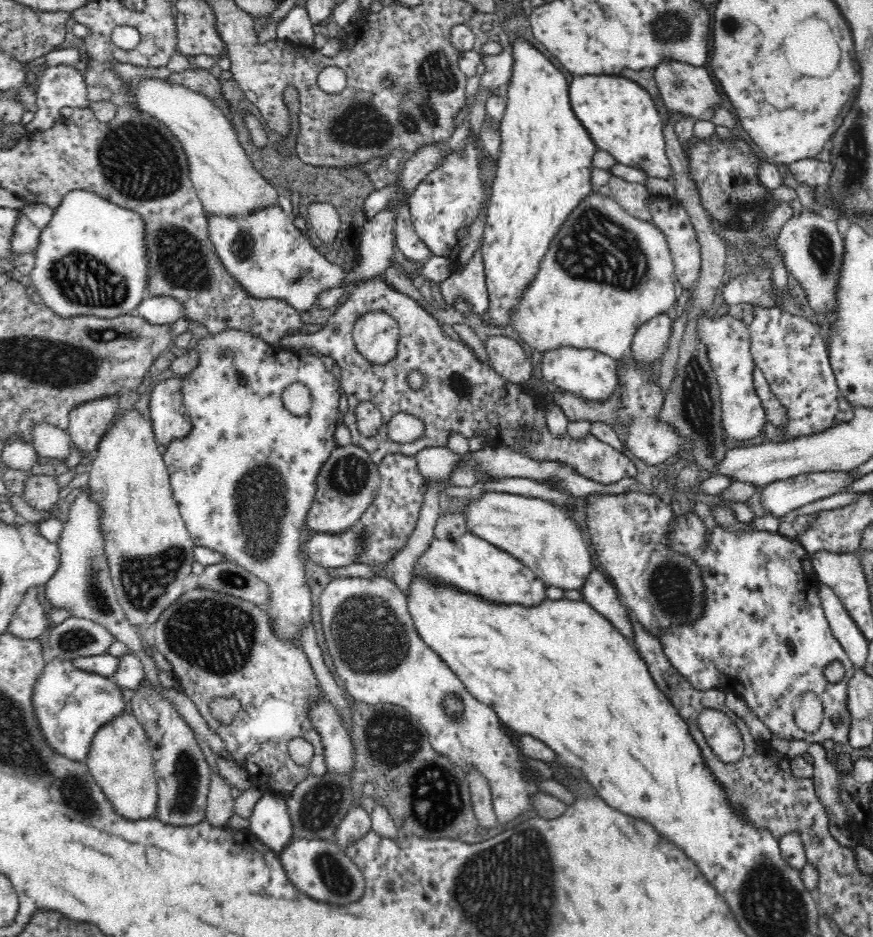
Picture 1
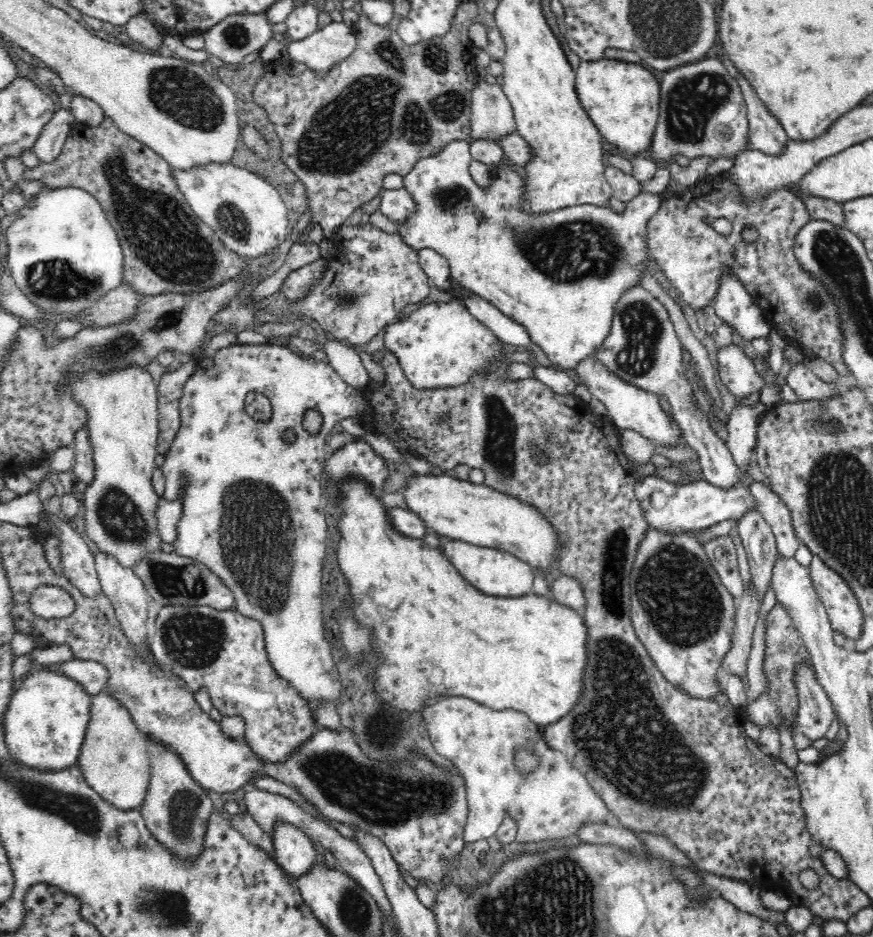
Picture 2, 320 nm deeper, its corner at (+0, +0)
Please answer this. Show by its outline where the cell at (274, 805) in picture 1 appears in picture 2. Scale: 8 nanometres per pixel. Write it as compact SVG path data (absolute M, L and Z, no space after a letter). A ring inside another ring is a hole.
M278 824L273 832L277 862L294 877L308 874L316 865L318 848L302 830L290 824Z

